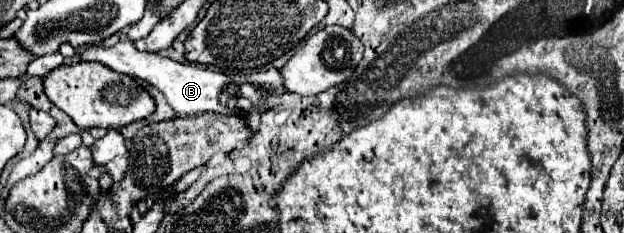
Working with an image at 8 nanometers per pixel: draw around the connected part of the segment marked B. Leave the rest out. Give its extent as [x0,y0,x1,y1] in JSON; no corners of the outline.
[82,40,284,116]

